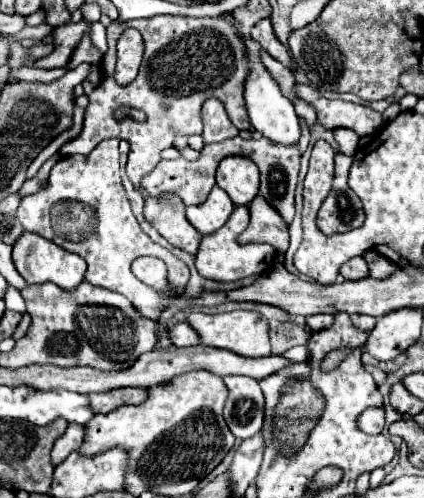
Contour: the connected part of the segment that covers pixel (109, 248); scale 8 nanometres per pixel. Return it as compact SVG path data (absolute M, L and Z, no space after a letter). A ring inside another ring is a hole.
M106 139L98 143L98 147L88 155L62 157L52 167L48 185L38 193L22 197L18 207L18 221L26 231L38 233L62 249L80 255L88 263L88 283L128 297L138 313L158 321L160 315L180 297L188 285L190 271L184 261L154 243L136 221L120 181L118 143L118 139ZM140 255L154 255L166 263L168 291L154 291L140 281L134 281L130 265Z

